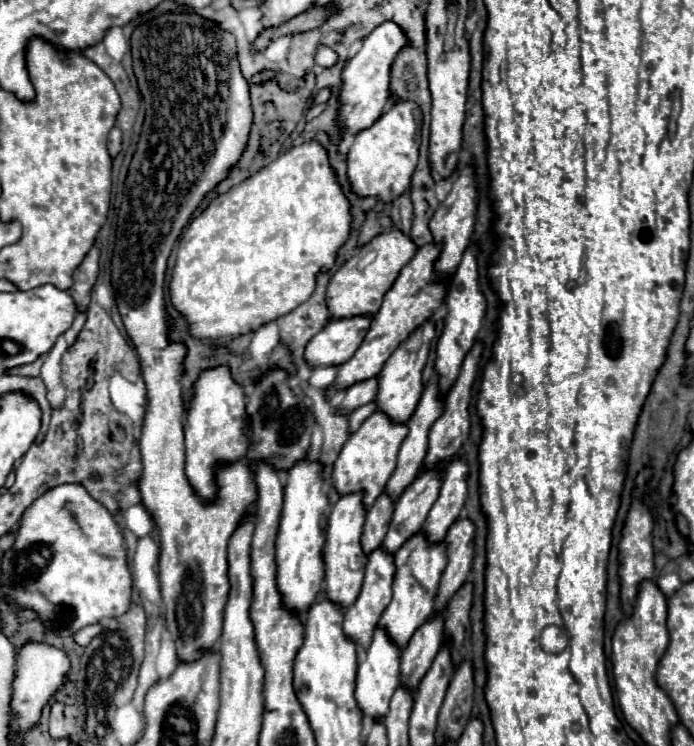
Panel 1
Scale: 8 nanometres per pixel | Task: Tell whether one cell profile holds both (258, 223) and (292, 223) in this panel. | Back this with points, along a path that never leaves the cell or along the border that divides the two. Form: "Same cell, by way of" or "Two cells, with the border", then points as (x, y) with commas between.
Same cell, by way of (275, 219)

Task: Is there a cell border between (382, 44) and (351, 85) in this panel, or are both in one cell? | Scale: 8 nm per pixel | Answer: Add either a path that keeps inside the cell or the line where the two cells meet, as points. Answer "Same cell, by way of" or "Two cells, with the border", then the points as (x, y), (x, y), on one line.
Same cell, by way of (371, 66)

